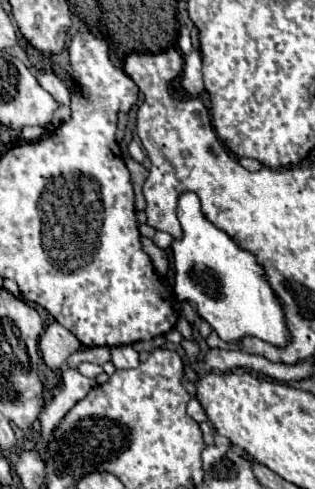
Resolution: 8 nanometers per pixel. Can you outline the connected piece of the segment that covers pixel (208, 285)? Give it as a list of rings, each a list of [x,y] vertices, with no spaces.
[[[185,191],[179,195],[177,217],[183,237],[175,239],[171,245],[175,259],[175,297],[191,303],[197,315],[207,321],[225,343],[243,347],[241,341],[245,337],[257,337],[273,347],[283,349],[289,345],[291,333],[285,321],[283,301],[271,287],[269,277],[265,277],[257,257],[205,219],[195,193]]]

